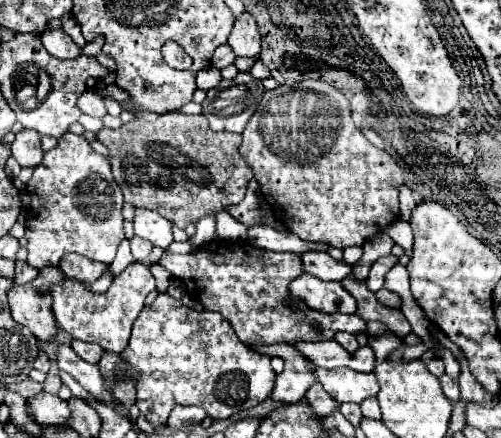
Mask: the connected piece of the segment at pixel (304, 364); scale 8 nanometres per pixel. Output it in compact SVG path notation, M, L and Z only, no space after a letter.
M262 346L264 354L276 354L286 362L286 368L282 374L278 374L278 382L274 386L274 394L270 396L272 400L290 404L290 402L300 402L306 394L306 390L318 382L316 374L310 370L312 360L302 356L294 346Z

